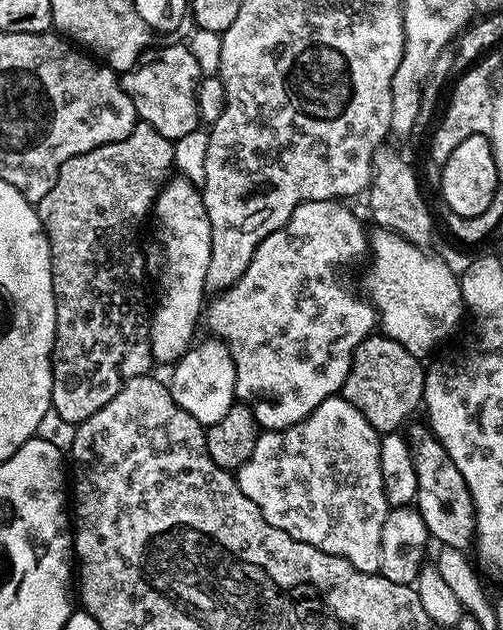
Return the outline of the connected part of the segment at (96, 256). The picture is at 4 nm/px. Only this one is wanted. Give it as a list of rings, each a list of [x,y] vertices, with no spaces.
[[[138,121],[132,132],[123,140],[115,140],[103,144],[99,148],[91,148],[91,152],[83,152],[79,156],[71,156],[63,168],[59,168],[59,176],[55,180],[55,188],[43,196],[41,202],[36,203],[35,209],[41,227],[45,230],[45,235],[49,241],[49,259],[51,260],[51,272],[53,273],[53,295],[57,305],[57,327],[55,328],[55,340],[53,341],[53,404],[52,410],[59,412],[63,420],[74,424],[80,424],[95,416],[119,388],[127,380],[131,380],[140,374],[149,374],[154,369],[152,344],[150,342],[150,323],[151,323],[151,302],[145,295],[145,254],[137,247],[137,229],[141,226],[141,221],[145,217],[150,217],[154,209],[159,191],[164,187],[167,179],[174,173],[175,163],[173,160],[173,142],[164,138],[151,124]]]

